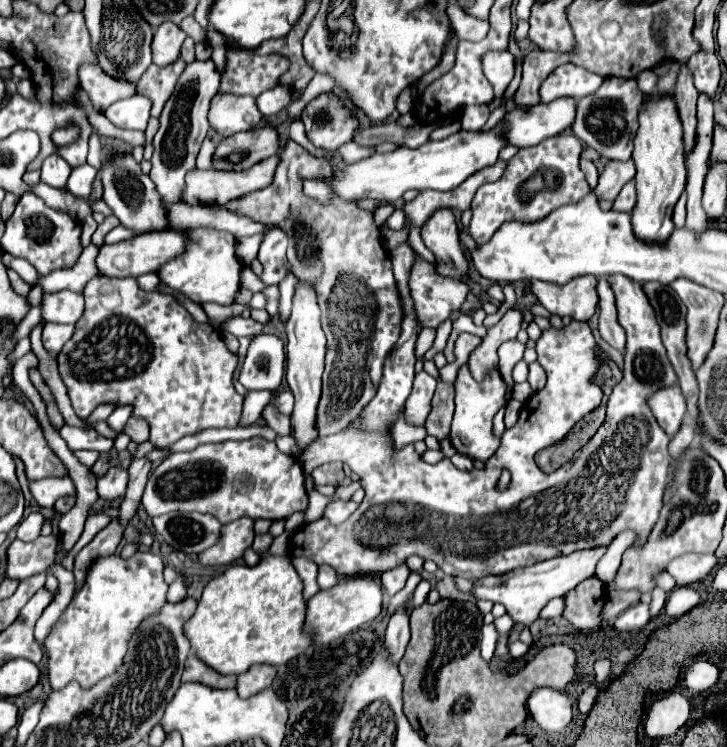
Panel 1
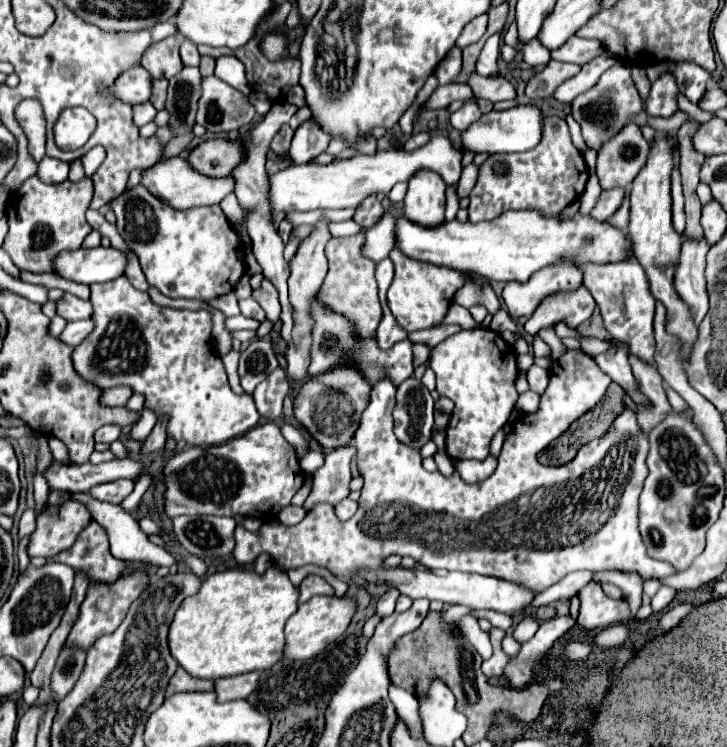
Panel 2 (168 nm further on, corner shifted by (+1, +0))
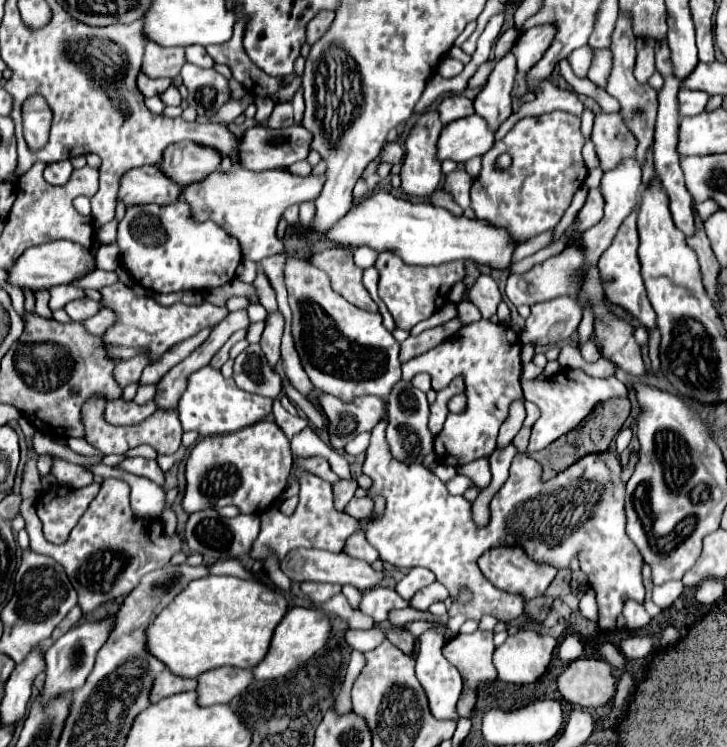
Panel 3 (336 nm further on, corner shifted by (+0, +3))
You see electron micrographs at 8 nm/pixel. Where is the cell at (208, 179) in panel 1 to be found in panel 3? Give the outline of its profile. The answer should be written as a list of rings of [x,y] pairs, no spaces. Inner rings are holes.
[[[145,165],[131,169],[125,177],[121,177],[117,199],[121,199],[125,207],[147,203],[169,205],[179,199],[181,189],[183,187],[165,177],[157,165]]]

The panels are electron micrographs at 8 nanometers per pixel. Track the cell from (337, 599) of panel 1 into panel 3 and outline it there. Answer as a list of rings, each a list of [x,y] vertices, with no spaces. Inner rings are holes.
[[[293,607],[291,611],[287,611],[287,615],[277,625],[265,659],[251,669],[253,679],[271,681],[281,675],[287,675],[289,671],[293,671],[297,665],[305,663],[313,653],[317,653],[327,643],[329,631],[331,631],[331,623],[323,611],[317,611],[311,607]]]

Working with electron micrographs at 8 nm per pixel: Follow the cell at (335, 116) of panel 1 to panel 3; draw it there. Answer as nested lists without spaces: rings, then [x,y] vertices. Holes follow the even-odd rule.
[[[255,125],[243,133],[239,139],[239,165],[249,171],[267,171],[267,169],[283,169],[295,161],[303,161],[309,155],[311,133],[301,125],[291,125],[287,129],[271,129],[267,125]]]

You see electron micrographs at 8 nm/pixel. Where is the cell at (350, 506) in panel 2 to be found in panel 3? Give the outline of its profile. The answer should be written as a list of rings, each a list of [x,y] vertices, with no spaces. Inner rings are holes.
[[[353,497],[351,503],[347,505],[347,513],[355,519],[369,519],[371,513],[373,513],[373,501],[369,497]]]

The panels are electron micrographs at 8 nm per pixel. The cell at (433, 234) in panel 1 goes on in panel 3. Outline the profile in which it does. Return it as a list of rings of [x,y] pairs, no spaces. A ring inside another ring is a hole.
[[[429,109],[415,119],[415,123],[405,139],[405,157],[403,157],[403,165],[401,165],[401,173],[399,173],[401,187],[405,193],[425,197],[425,195],[431,195],[439,187],[441,163],[437,161],[435,153],[437,153],[437,139],[439,139],[441,129],[443,129],[443,123],[439,121],[439,113],[435,109]]]

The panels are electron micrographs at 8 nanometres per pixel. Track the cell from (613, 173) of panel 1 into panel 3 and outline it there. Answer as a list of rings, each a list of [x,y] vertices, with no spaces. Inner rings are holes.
[[[597,113],[591,141],[601,159],[601,169],[613,169],[623,157],[635,157],[637,141],[625,127],[619,113]]]

